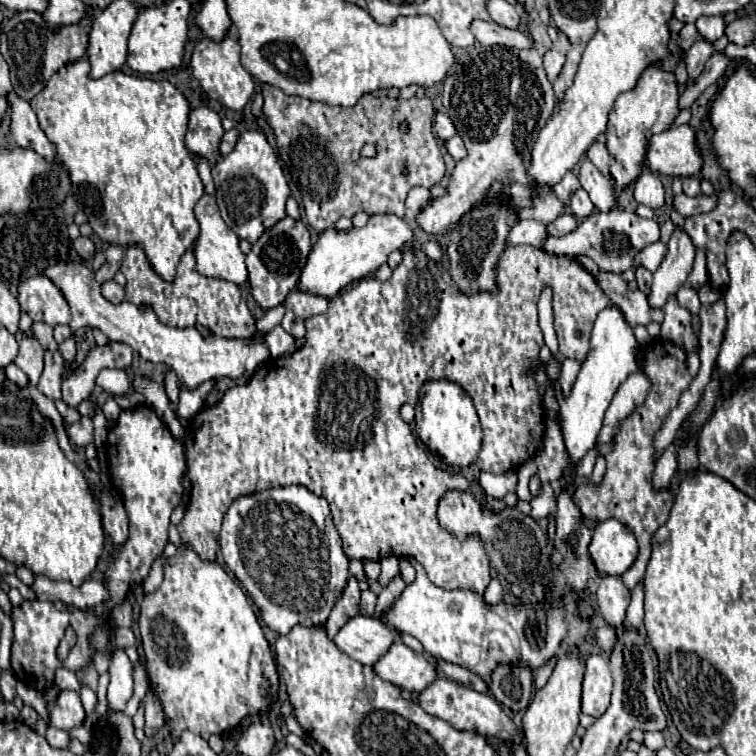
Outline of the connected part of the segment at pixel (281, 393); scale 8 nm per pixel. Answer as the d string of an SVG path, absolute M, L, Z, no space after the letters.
M508 246L500 258L500 272L498 272L498 292L496 294L488 294L488 292L480 292L474 296L466 296L460 294L456 290L456 286L452 284L448 270L440 264L430 260L424 252L420 250L406 250L404 252L404 260L402 264L394 270L392 278L386 282L380 282L376 278L364 278L360 282L356 282L354 286L350 286L350 290L342 290L338 292L332 300L330 306L324 314L316 314L312 318L306 320L306 344L296 350L290 356L282 356L282 358L270 358L266 364L262 364L256 374L252 376L252 380L244 386L236 386L226 390L226 394L222 396L222 400L216 406L206 406L200 410L198 416L194 416L188 422L188 432L184 434L184 450L186 450L186 466L188 466L188 478L192 482L192 494L190 494L190 504L184 512L184 518L178 526L178 532L182 536L184 544L190 544L198 556L206 562L214 562L216 560L216 550L218 550L218 534L220 534L220 524L222 518L228 510L228 506L244 496L244 494L254 494L254 492L262 492L266 488L278 488L278 486L294 486L294 484L302 484L308 490L312 490L318 496L324 496L332 508L332 520L334 526L342 538L342 546L344 552L350 560L380 560L392 554L394 556L414 556L426 576L430 578L432 584L444 588L444 590L452 590L452 588L470 588L476 592L484 592L492 580L490 576L490 562L488 562L488 554L484 550L484 544L480 542L480 538L476 538L474 534L470 538L456 538L454 534L450 534L448 530L444 530L436 518L436 506L440 502L440 498L448 492L448 490L468 490L470 492L470 484L466 478L460 478L460 472L452 472L452 470L436 470L434 464L430 462L428 454L416 444L416 438L410 432L410 426L404 426L404 422L400 420L400 406L406 402L418 402L418 394L420 388L430 382L430 380L450 380L460 384L470 398L474 400L474 406L478 410L480 422L482 422L482 432L484 432L484 442L482 442L482 450L480 450L480 458L478 458L478 466L482 470L488 470L492 474L504 474L510 470L516 470L522 462L530 460L536 456L536 452L542 448L542 440L544 440L544 432L546 432L546 424L544 424L544 402L542 396L538 392L538 384L534 380L538 366L538 352L542 348L542 330L538 326L538 298L542 294L542 290L548 286L552 290L552 310L554 310L554 328L556 328L556 336L558 336L558 344L560 344L560 352L564 358L572 358L582 362L588 354L588 344L590 344L590 330L594 324L594 318L600 310L604 310L604 306L612 306L612 300L608 304L608 296L604 294L604 290L600 288L598 280L576 260L576 258L568 258L568 256L556 256L556 254L548 254L540 248L534 246Z

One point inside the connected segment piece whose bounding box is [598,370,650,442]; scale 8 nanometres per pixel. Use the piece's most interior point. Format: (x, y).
(631, 394)

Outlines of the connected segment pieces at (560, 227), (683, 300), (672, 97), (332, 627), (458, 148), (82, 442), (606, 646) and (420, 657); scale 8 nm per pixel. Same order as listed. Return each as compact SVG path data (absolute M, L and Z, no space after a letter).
M562 214L552 224L548 224L548 234L570 234L572 230L576 230L576 226L578 222L572 214Z
M680 286L680 290L678 290L678 302L686 308L686 310L690 310L692 314L696 314L698 310L700 310L700 300L698 300L698 292L696 290L692 290L692 288L688 288L688 286Z
M656 66L644 70L634 90L624 92L616 98L614 108L610 112L608 130L606 130L606 138L608 138L606 146L608 152L612 154L610 180L616 192L624 192L640 176L646 160L648 134L658 134L672 126L674 118L680 114L678 98L680 98L680 90L674 82L674 74L664 72Z
M350 576L342 598L336 602L336 606L332 608L332 614L326 622L328 638L334 638L336 630L340 630L340 626L344 626L344 622L348 618L354 618L358 614L360 614L360 588L358 588L358 580Z
M454 136L454 138L446 140L444 146L446 146L448 154L450 154L454 160L462 160L462 158L468 154L468 150L466 150L466 146L464 146L464 142L462 142L460 136Z
M82 416L76 424L70 424L68 436L70 436L70 442L74 446L78 446L78 448L88 446L94 440L94 424L92 424L92 418Z
M600 626L600 628L596 630L596 644L598 644L606 654L612 652L614 642L616 642L616 632L614 632L614 628L610 628L610 626Z
M394 642L374 664L374 670L386 682L412 694L420 694L428 682L436 680L436 666L424 654L410 650L402 642Z

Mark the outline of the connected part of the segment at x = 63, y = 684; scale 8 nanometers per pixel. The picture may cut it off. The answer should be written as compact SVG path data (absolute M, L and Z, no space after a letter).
M58 668L54 682L56 682L56 686L62 688L62 690L66 690L66 688L68 688L68 690L80 690L80 682L78 682L76 674L74 674L72 670L68 670L68 668Z

